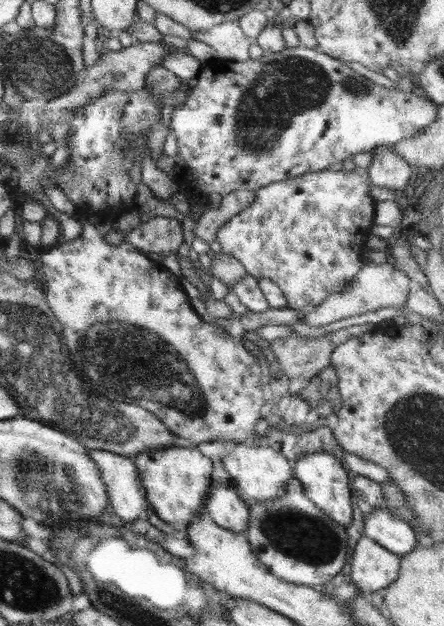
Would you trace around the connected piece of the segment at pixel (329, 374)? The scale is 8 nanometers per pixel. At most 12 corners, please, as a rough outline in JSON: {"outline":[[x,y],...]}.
{"outline":[[331,365],[299,393],[323,417],[342,402]]}

